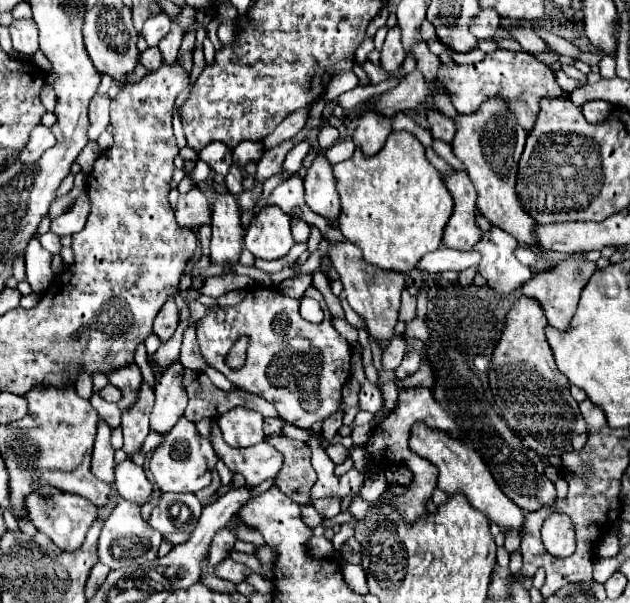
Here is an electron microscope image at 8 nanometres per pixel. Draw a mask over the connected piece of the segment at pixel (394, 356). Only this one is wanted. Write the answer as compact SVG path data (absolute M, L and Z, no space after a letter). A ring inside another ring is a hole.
M396 335L388 343L384 353L382 353L382 365L384 365L384 369L396 369L400 365L400 361L402 361L404 353L406 353L406 339L402 335Z

